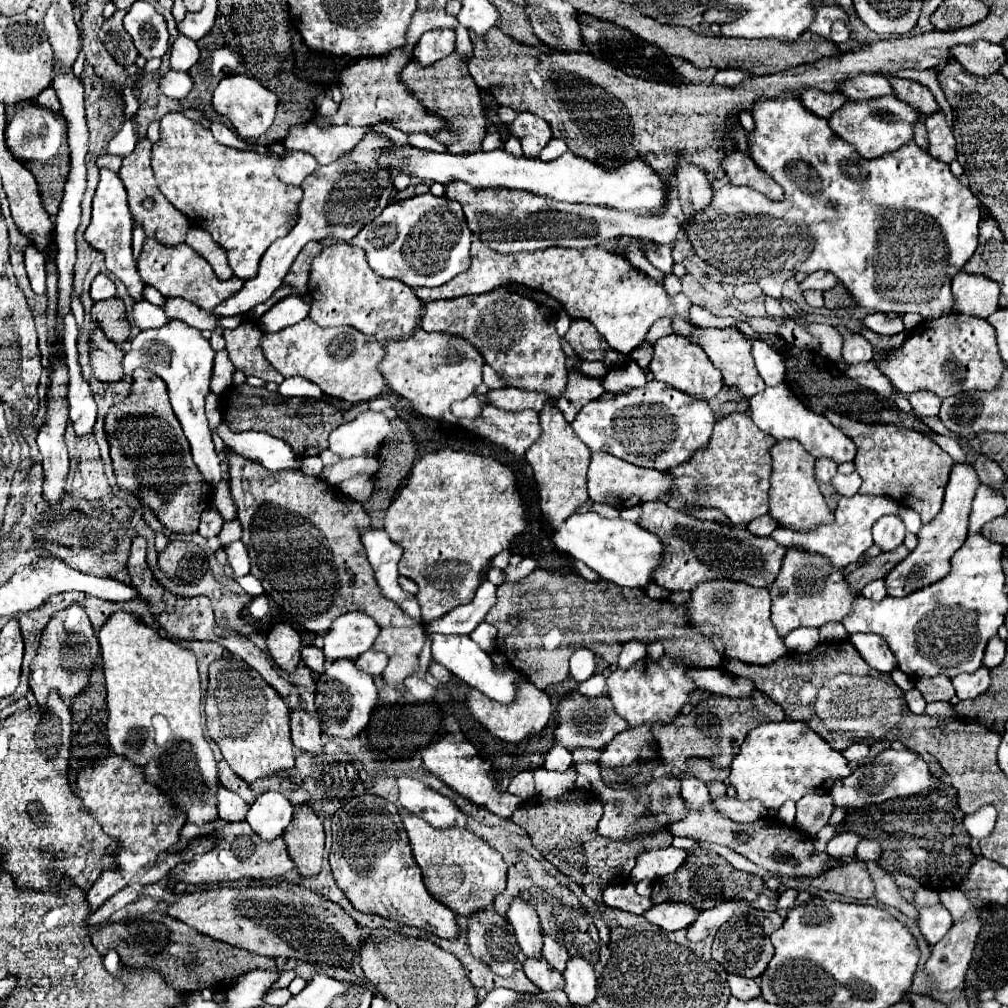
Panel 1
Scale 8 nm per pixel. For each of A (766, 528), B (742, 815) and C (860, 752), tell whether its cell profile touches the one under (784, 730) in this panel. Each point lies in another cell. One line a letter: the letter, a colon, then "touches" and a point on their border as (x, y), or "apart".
A: apart
B: touches (755, 799)
C: touches (844, 757)

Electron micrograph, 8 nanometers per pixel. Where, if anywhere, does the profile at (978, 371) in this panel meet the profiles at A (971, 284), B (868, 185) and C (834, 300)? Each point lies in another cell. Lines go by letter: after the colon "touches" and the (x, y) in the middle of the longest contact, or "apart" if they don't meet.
A: touches (969, 315)
B: touches (937, 317)
C: apart

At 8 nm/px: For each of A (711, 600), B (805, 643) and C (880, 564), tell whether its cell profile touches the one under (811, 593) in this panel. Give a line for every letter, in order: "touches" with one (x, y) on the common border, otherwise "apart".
A: touches (770, 616)
B: touches (800, 627)
C: touches (847, 581)

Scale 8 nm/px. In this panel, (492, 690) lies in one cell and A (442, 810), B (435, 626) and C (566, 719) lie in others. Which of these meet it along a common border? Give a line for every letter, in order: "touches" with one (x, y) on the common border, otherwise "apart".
A: apart
B: touches (449, 634)
C: apart

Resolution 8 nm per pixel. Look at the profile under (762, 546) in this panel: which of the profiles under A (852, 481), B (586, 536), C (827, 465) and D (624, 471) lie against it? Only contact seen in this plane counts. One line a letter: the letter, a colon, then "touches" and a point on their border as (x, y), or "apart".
A: apart
B: touches (660, 540)
C: apart
D: touches (648, 501)

